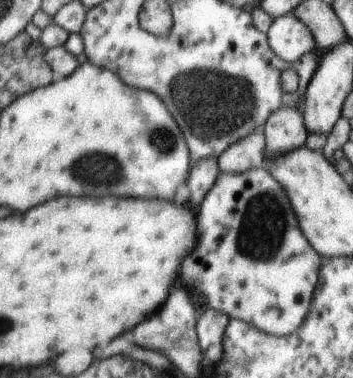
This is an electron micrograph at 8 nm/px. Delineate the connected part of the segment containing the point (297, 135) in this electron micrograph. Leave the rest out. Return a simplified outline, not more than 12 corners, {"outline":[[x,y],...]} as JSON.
{"outline":[[281,107],[264,125],[265,153],[283,157],[305,145],[301,108]]}

